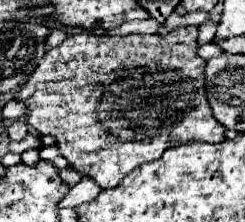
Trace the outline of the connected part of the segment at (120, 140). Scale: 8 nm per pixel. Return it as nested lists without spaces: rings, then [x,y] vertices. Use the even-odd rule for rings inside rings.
[[[183,26],[183,28],[173,30],[165,38],[161,38],[157,34],[149,34],[149,36],[143,36],[143,34],[131,34],[131,36],[95,36],[91,32],[69,36],[61,46],[51,48],[45,54],[45,58],[41,60],[41,64],[37,66],[37,70],[29,76],[27,84],[19,90],[17,100],[23,102],[29,108],[29,116],[25,120],[41,136],[43,134],[51,134],[57,140],[57,148],[61,150],[61,154],[69,160],[69,166],[75,168],[81,176],[93,178],[95,184],[101,186],[103,190],[117,186],[121,182],[121,178],[125,174],[129,174],[131,170],[135,170],[137,166],[161,158],[167,148],[175,148],[175,146],[181,146],[181,144],[187,144],[187,142],[209,142],[209,144],[215,144],[215,142],[225,140],[225,128],[213,118],[213,114],[209,110],[209,102],[205,98],[205,60],[197,56],[197,48],[199,48],[199,44],[197,44],[197,32],[199,32],[197,26]]]

